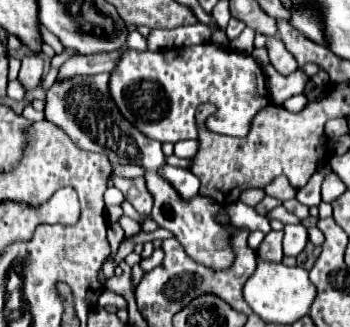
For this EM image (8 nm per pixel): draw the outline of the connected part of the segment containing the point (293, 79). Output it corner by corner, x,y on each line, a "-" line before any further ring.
272,65
264,67
264,75
266,75
266,85
268,85
270,99
276,105
282,105
288,97
304,93
304,89
310,81
310,77
302,69
296,69
290,75
280,75

